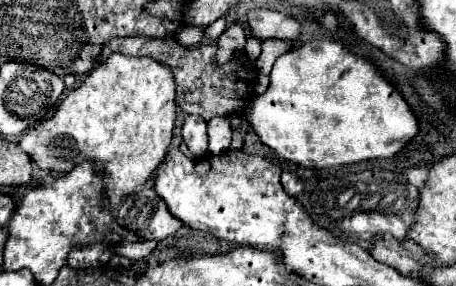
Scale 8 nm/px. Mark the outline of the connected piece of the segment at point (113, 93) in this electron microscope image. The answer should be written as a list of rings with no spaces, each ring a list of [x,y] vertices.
[[[112,54],[104,62],[100,62],[92,72],[88,72],[86,80],[78,90],[72,90],[60,104],[58,112],[42,122],[38,128],[30,128],[18,146],[44,170],[56,170],[56,172],[70,172],[80,162],[92,160],[96,168],[106,166],[106,190],[110,196],[110,202],[116,204],[124,194],[130,194],[136,186],[144,184],[154,170],[164,160],[168,146],[172,142],[172,130],[176,122],[176,84],[172,70],[152,60],[150,56],[124,56],[124,54]]]

